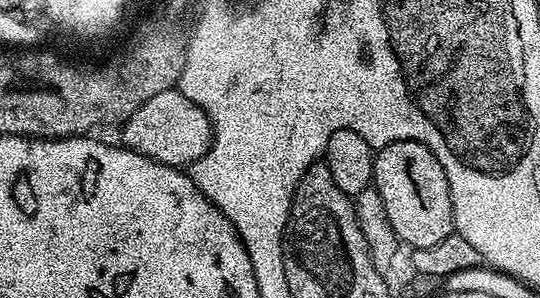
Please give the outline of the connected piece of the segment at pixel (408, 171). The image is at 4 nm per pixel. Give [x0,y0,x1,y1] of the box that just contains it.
[374,140,455,249]

